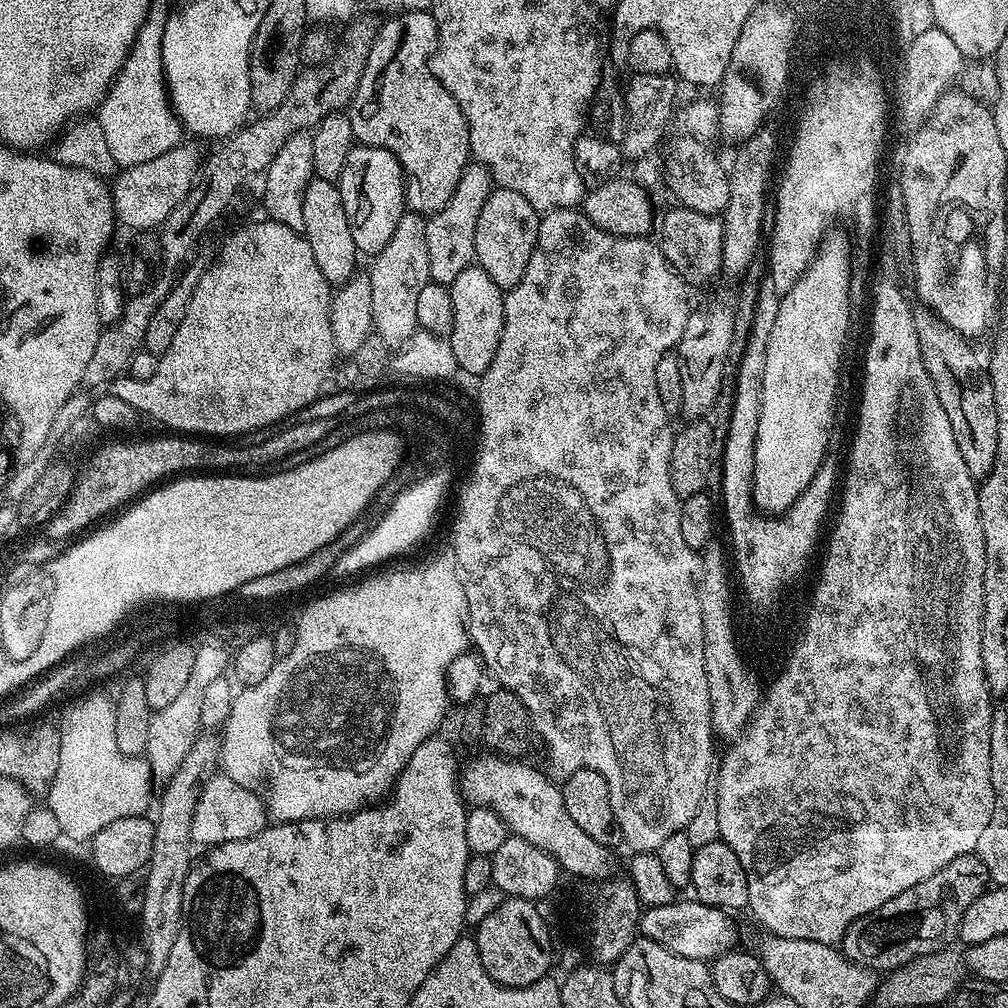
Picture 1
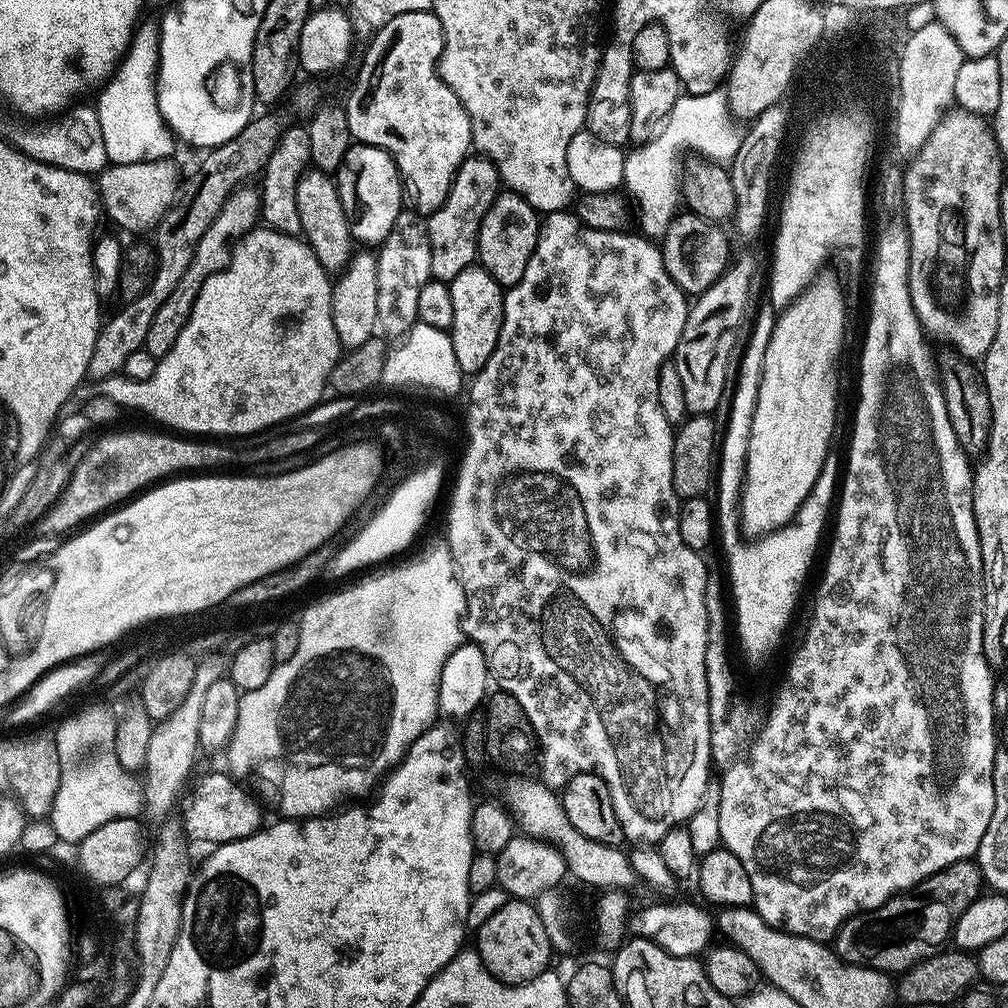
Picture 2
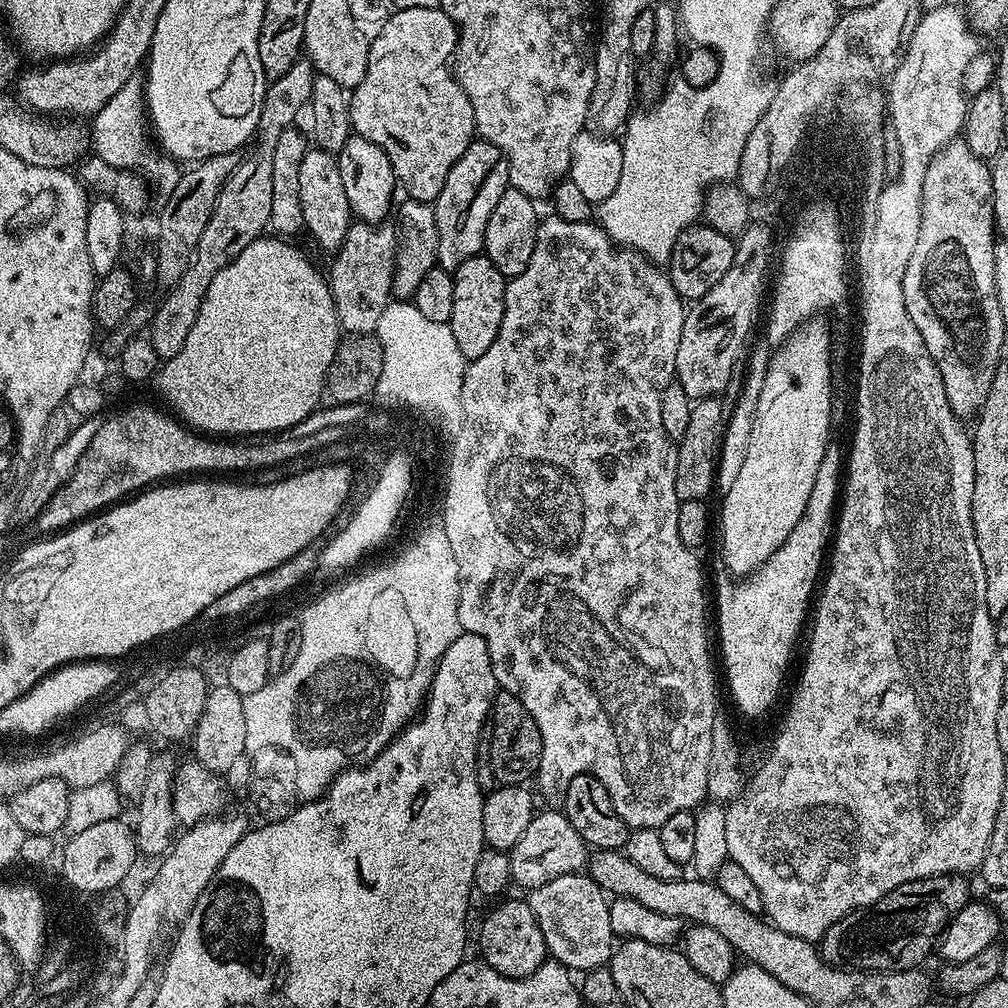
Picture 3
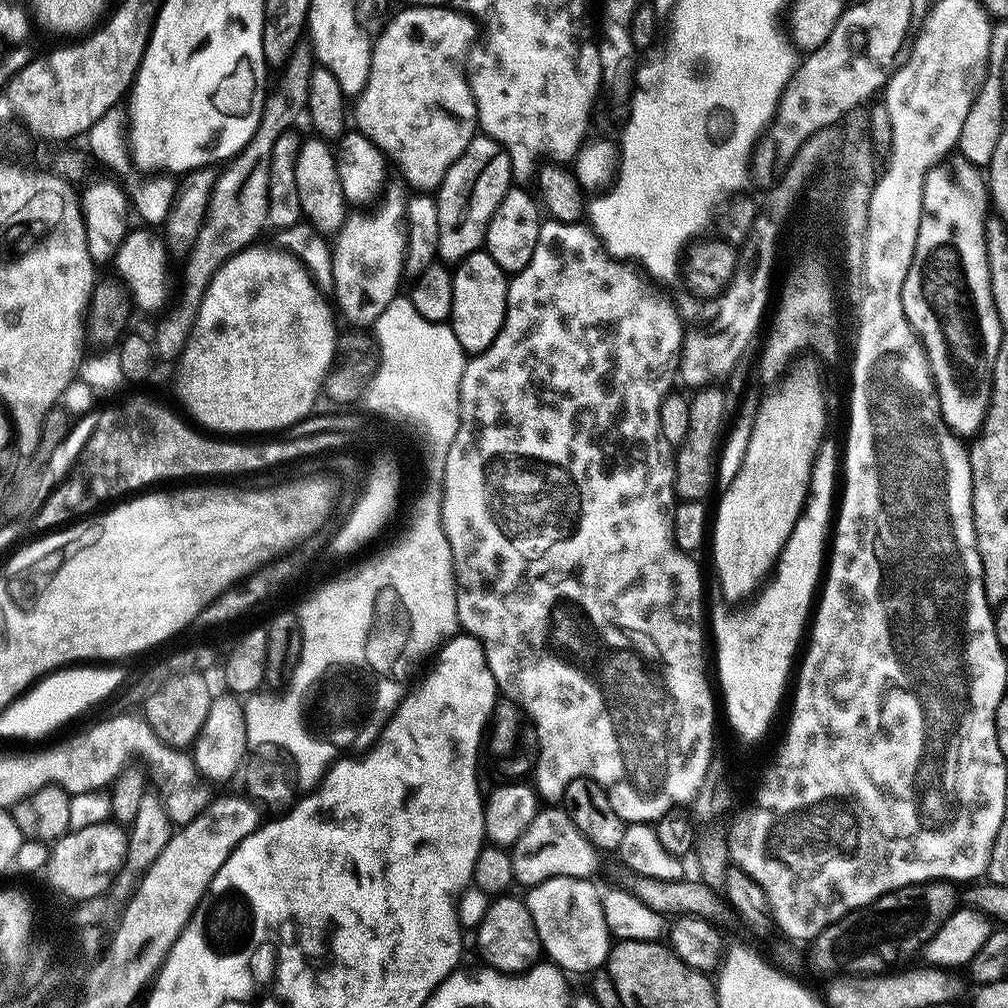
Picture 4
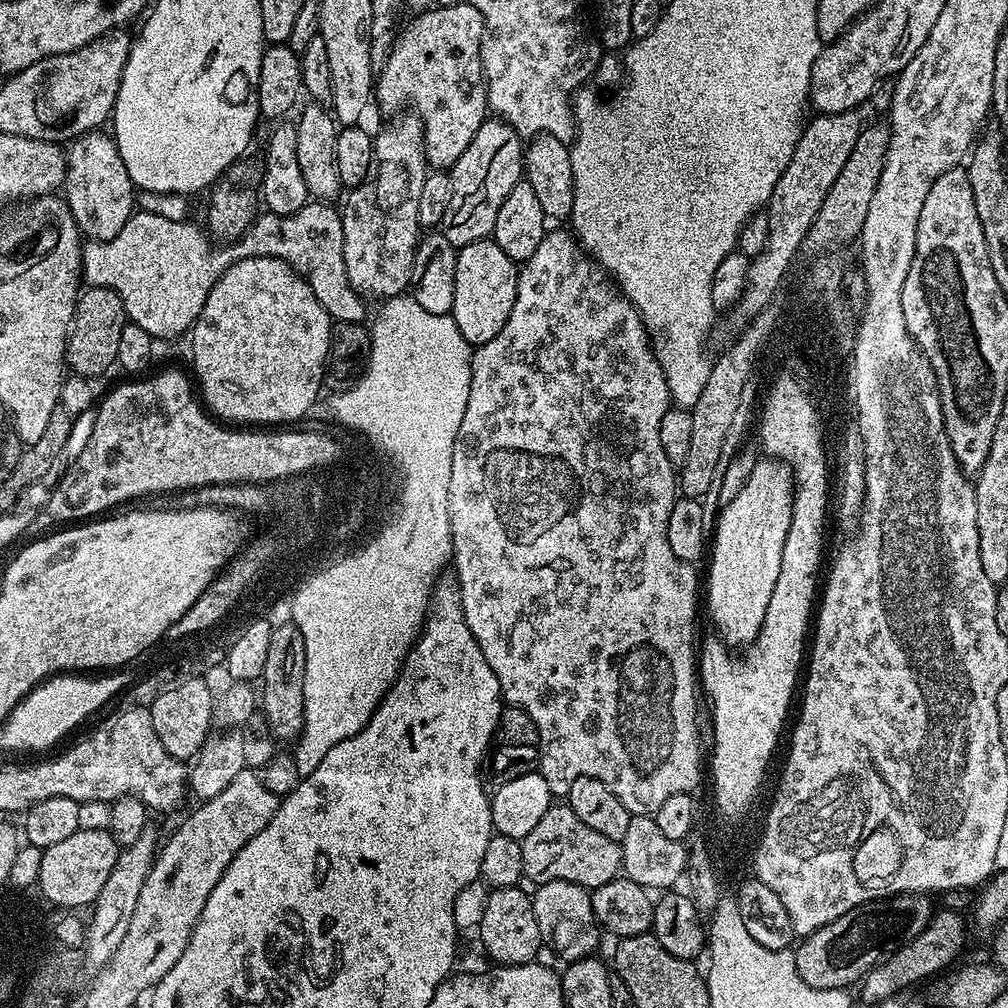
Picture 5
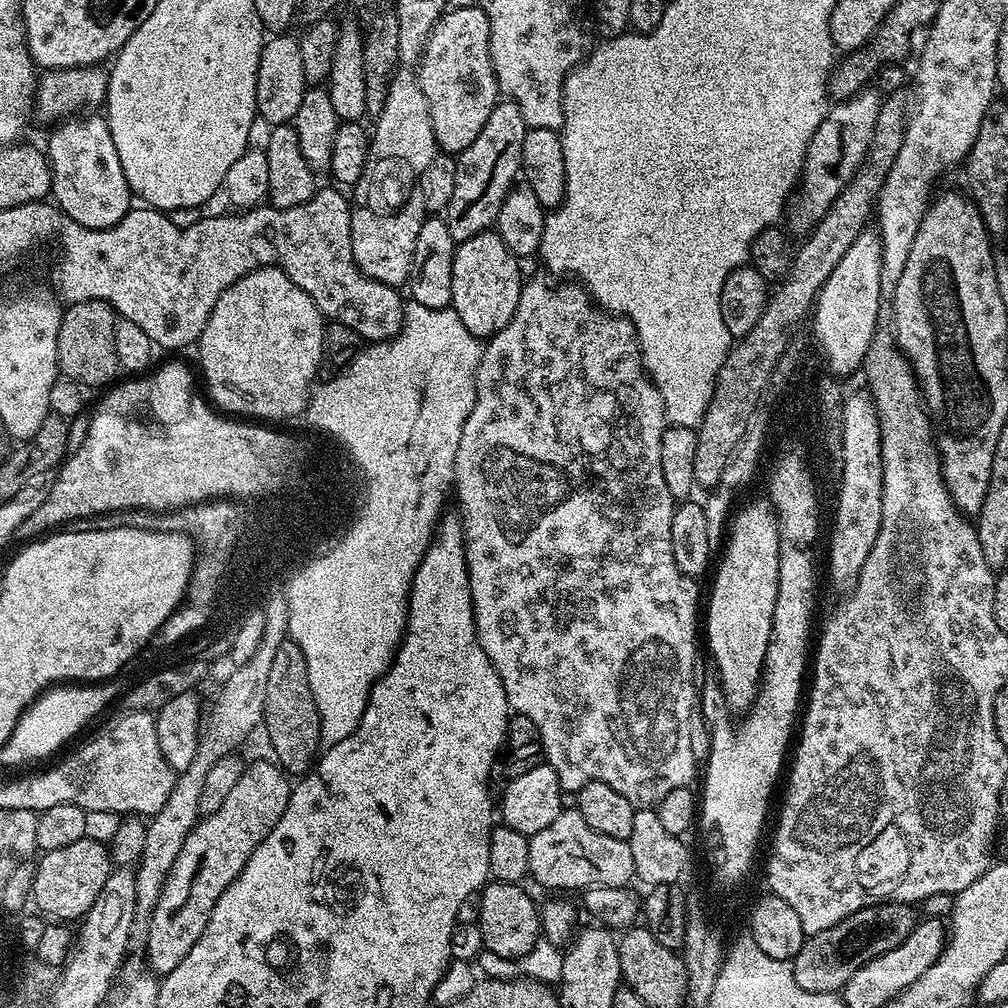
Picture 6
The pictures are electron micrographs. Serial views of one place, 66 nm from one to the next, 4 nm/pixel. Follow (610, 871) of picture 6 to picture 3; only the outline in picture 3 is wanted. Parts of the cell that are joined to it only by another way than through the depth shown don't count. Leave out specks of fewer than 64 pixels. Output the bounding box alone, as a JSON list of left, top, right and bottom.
[508,810,590,890]

